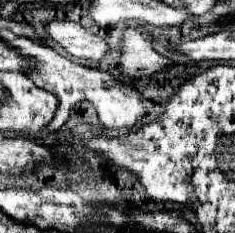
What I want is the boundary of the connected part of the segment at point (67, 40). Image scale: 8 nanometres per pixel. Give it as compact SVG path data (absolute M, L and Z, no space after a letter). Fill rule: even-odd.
M64 18L50 20L46 22L46 30L54 42L58 42L68 54L76 58L102 60L110 52L104 38L88 32L84 26L72 20L64 20Z

